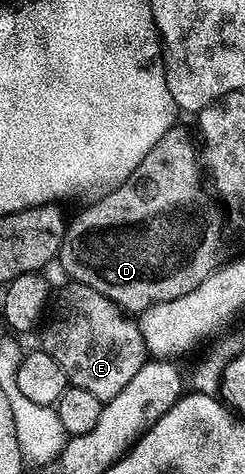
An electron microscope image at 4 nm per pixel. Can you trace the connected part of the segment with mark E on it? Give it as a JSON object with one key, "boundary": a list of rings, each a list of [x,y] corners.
{"boundary":[[[69,281],[67,285],[57,294],[51,308],[48,312],[48,320],[51,324],[46,329],[43,327],[41,351],[56,358],[60,370],[64,370],[67,381],[73,387],[80,390],[88,390],[88,394],[96,394],[100,401],[111,400],[132,382],[136,370],[140,370],[142,365],[148,360],[148,340],[142,332],[133,324],[131,317],[123,312],[117,304],[100,294],[98,290],[93,290],[90,286],[84,286],[83,283]]]}

